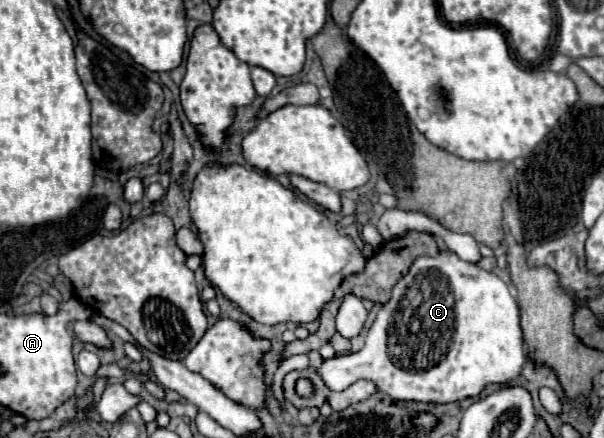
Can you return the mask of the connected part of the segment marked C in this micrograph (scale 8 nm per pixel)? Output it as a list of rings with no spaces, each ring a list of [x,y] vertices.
[[[440,250],[438,256],[416,258],[410,272],[392,288],[392,296],[380,306],[362,350],[324,360],[316,374],[334,392],[366,378],[396,400],[446,404],[478,396],[486,384],[506,384],[516,378],[526,360],[522,338],[520,310],[508,286],[496,274],[460,260],[450,250]]]

